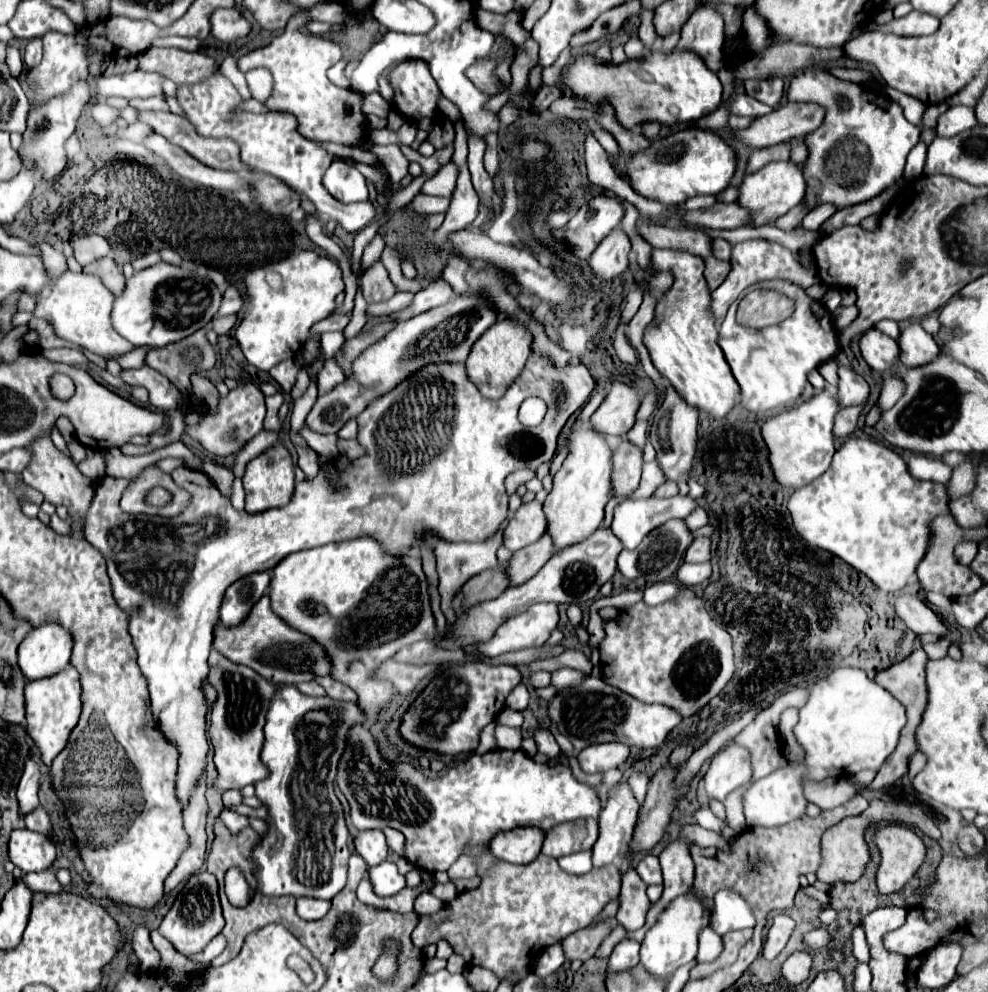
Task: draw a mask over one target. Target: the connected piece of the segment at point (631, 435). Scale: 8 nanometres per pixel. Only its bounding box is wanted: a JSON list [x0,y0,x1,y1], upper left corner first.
[626,422,648,448]

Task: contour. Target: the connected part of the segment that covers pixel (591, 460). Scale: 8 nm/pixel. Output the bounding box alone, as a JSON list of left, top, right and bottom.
[544,424,612,552]

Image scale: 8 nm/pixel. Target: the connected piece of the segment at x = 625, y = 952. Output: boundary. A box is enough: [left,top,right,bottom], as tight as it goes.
[608,938,640,972]

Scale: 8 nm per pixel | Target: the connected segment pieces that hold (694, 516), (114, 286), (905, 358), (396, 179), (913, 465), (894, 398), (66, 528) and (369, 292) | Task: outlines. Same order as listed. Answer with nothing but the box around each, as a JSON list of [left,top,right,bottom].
[[686,508,708,532],[84,256,126,296],[898,324,940,368],[370,144,409,189],[908,454,952,486],[878,374,904,410],[50,514,71,535],[362,262,396,304]]

